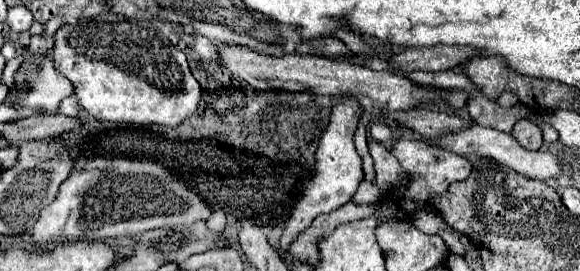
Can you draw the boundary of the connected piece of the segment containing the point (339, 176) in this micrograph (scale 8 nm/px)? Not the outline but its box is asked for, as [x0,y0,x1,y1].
[281,97,363,249]

